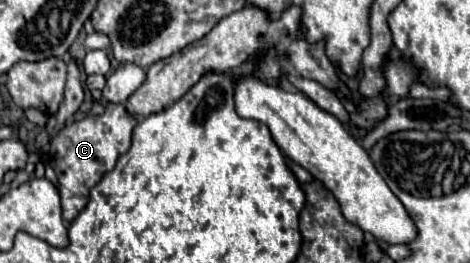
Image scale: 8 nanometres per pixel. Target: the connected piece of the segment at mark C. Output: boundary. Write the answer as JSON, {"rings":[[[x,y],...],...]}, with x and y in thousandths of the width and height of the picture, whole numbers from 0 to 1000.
{"rings":[[[226,395],[221,433],[187,441],[170,464],[153,464],[132,487],[106,532],[102,624],[115,639],[128,700],[128,760],[132,760],[132,829],[153,844],[187,776],[191,722],[213,677],[234,654],[247,608],[272,578],[281,494],[294,471],[294,449],[281,441],[264,395]]]}

